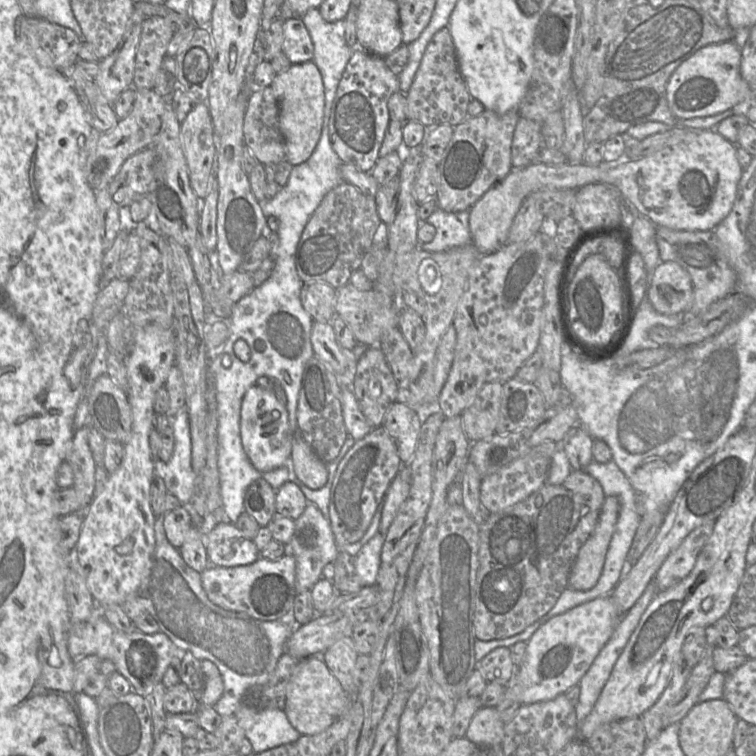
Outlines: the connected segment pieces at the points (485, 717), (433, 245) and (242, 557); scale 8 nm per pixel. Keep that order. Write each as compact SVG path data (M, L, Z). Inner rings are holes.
M481 707L473 716L465 738L478 746L501 746L505 725L496 707Z
M437 207L425 221L435 227L436 235L429 243L419 242L419 247L428 252L443 252L472 244L469 219L469 210L446 212Z
M220 520L209 533L204 534L204 544L210 565L218 567L249 565L261 557L253 540L245 538L235 523L227 520Z

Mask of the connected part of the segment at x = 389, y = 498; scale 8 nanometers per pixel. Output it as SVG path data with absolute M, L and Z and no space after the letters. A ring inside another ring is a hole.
M403 465L388 487L383 502L379 533L386 535L400 506L407 499L411 486L411 473Z

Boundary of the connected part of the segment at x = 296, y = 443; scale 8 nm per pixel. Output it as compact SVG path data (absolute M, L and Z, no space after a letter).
M299 434L294 435L290 459L296 477L304 485L312 490L325 486L328 463L323 462Z

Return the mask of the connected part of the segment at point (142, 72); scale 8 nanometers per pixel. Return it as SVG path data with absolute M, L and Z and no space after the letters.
M153 16L145 18L142 24L138 46L133 87L152 90L167 48L176 33L176 26L169 20Z

